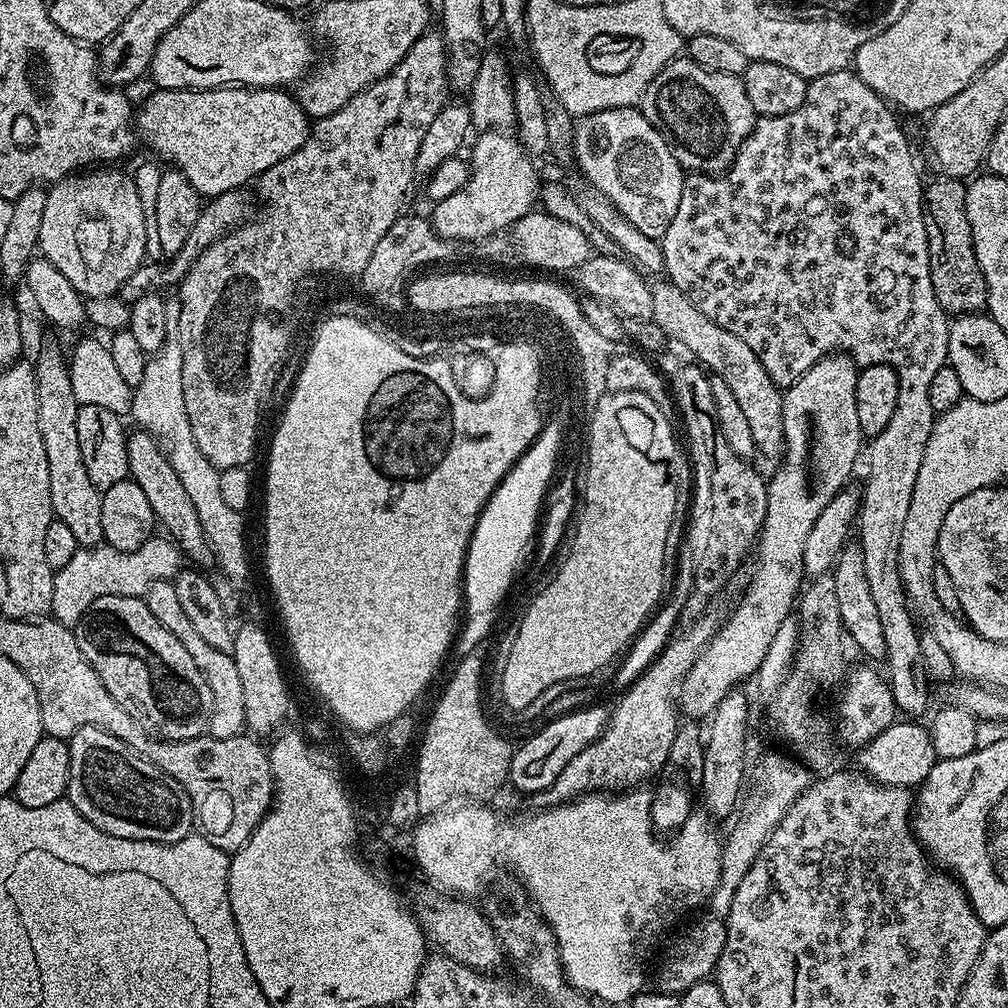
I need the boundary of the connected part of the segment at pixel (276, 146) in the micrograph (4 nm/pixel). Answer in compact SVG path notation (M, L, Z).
M229 86L227 88L202 88L193 90L191 88L162 88L152 90L152 93L144 100L144 105L139 105L138 111L134 116L134 127L141 141L145 140L158 155L161 161L169 160L168 164L173 169L180 171L193 184L194 190L200 192L201 197L213 198L227 192L235 192L243 189L243 184L255 181L266 170L270 170L270 166L274 166L278 162L282 162L282 158L290 158L290 154L294 154L294 150L298 150L306 142L310 131L310 117L304 113L304 107L296 101L295 95L289 94L287 91L279 88L245 88L243 86Z

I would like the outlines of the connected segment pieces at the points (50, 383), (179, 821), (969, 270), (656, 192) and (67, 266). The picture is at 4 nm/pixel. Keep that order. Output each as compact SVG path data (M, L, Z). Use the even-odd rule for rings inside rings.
M48 344L34 359L38 382L38 426L46 446L46 466L50 466L50 502L52 515L66 522L74 533L77 545L95 548L104 544L102 534L101 489L90 482L86 462L82 462L82 449L78 447L78 410L74 386L71 385L69 357L56 344Z
M80 728L68 740L70 750L70 782L66 799L81 812L98 830L114 834L118 838L149 840L159 844L173 844L193 835L192 803L174 778L170 778L160 768L155 768L149 760L139 756L129 744L124 744L101 728Z
M936 178L932 185L924 188L924 225L930 254L930 282L934 286L934 294L938 298L938 302L944 307L944 311L953 317L980 314L988 306L986 278L978 266L978 258L974 254L972 231L964 209L967 193L965 181L960 178Z
M611 108L595 112L593 116L583 117L575 125L575 130L574 164L580 167L581 174L588 179L587 183L597 188L624 215L630 226L638 226L638 230L652 240L663 238L678 210L686 175L685 169L680 166L680 156L664 133L659 132L636 108Z
M96 166L91 170L80 170L73 175L65 176L62 180L55 181L47 189L47 194L46 210L42 210L42 230L40 231L40 242L38 245L43 259L54 262L54 266L58 266L58 270L62 270L62 274L66 274L66 278L70 278L74 290L78 290L81 296L85 298L117 295L122 284L138 270L141 264L145 263L148 250L146 246L146 222L142 218L142 201L138 198L138 186L135 179L129 173L127 176L126 173L119 172L116 166Z

